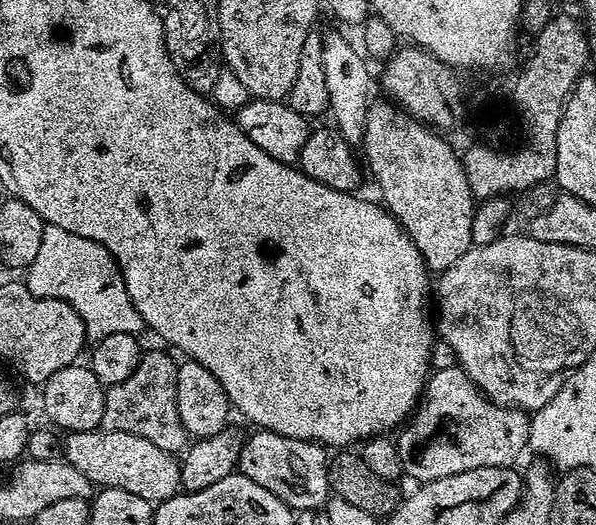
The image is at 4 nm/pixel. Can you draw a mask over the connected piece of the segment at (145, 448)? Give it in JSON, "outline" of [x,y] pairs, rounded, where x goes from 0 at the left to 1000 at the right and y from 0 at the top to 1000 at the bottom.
{"outline":[[[186,817],[119,823],[107,836],[106,872],[134,901],[144,901],[163,930],[211,931],[211,939],[227,939],[257,962],[292,949],[305,928],[304,876],[225,825]]]}

